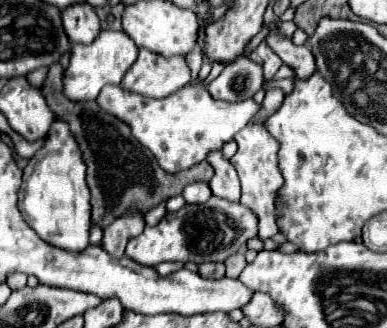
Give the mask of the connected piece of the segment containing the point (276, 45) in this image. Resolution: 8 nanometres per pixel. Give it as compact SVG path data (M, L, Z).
M269 22L267 28L269 28L269 34L265 38L267 46L273 48L277 52L277 56L287 66L295 68L295 76L297 78L305 78L305 76L313 74L313 70L315 70L315 58L309 52L309 48L305 44L303 46L297 46L297 44L293 44L291 38L281 36L277 22Z

